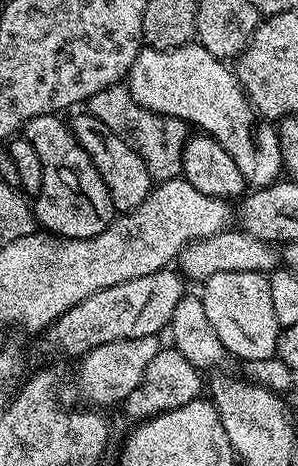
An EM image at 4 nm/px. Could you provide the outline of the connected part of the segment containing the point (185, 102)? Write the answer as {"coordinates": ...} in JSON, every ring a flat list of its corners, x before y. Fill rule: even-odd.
{"coordinates":[[190,43,174,49,150,49,142,47,137,53,133,66,127,74,127,88,137,104,149,109,152,113,161,113,164,117,174,117,190,127,198,125,200,132,213,136,215,140,235,159,235,167,243,171,246,182,253,187,271,185,282,176,281,148,277,138,277,130,272,124,266,123,256,109,249,104,248,95,239,88,237,74,229,69,224,60,211,51,204,49,199,43]]}

